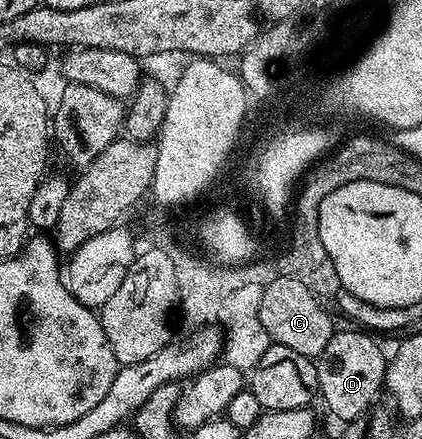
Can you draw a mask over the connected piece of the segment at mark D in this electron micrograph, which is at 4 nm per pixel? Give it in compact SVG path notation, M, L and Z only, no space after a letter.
M337 330L325 350L315 360L319 396L323 404L342 422L356 420L361 413L376 403L375 400L385 388L387 378L388 357L383 357L383 348L374 340L374 335L363 330L343 332Z

